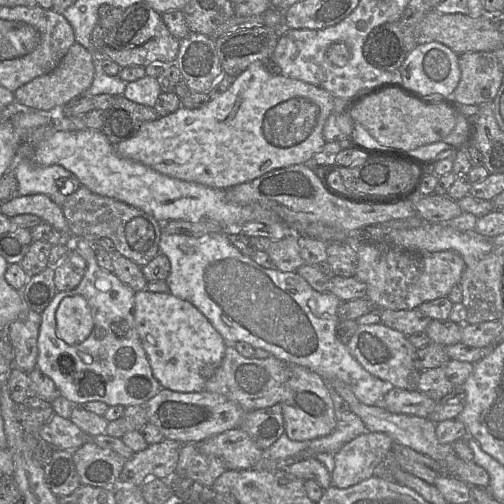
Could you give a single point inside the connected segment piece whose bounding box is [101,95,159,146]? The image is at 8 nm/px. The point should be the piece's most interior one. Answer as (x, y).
(122, 120)

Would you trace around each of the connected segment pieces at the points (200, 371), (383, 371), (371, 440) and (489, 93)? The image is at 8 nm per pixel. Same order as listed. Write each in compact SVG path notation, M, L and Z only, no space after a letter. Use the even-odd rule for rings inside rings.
M148 290L135 293L133 315L152 373L162 388L183 393L203 391L206 382L220 366L227 346L227 342L209 320L186 300L171 293L154 293Z
M383 324L358 326L347 344L350 354L373 376L391 383L395 388L414 389L419 372L414 366L417 349L403 333Z
M382 432L357 436L331 457L325 457L330 463L331 485L344 489L374 476L375 468L393 445L392 438Z
M494 52L459 55L460 81L452 96L462 105L491 103L502 84L502 70Z

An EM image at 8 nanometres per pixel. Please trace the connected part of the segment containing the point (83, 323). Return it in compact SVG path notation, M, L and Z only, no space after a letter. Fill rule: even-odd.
M83 296L65 297L56 311L56 334L69 345L85 341L93 330L90 307Z

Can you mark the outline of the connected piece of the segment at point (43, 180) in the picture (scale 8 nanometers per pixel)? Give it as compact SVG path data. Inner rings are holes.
M19 158L10 171L18 181L18 196L33 194L50 195L58 190L59 179L75 177L70 171L59 165L39 167L32 164L29 158Z

